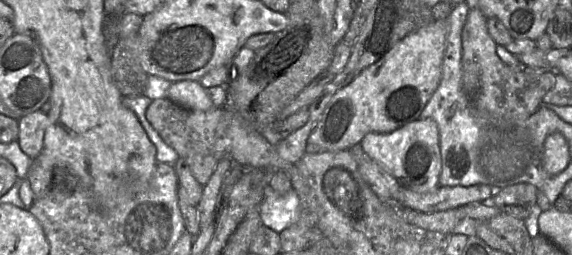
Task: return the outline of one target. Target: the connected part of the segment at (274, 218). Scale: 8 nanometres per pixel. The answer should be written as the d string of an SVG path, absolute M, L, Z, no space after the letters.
M268 185L259 209L262 225L281 234L298 221L300 199L294 188L284 195L279 195Z

